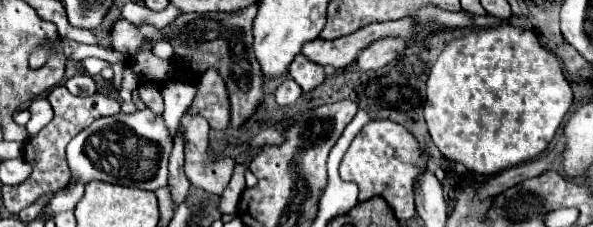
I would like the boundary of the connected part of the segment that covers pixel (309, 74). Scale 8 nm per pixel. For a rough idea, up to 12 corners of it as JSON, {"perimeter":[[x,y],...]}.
{"perimeter":[[304,55],[292,61],[288,73],[304,93],[324,81],[324,69]]}

